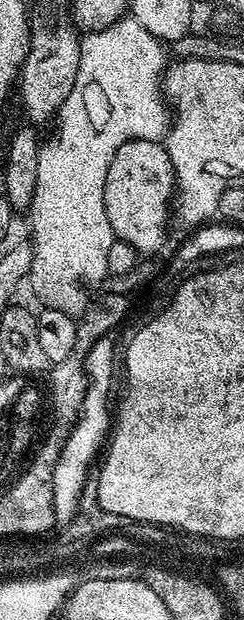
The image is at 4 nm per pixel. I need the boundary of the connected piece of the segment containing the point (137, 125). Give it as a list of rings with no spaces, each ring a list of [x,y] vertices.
[[[133,17],[117,19],[110,27],[83,34],[80,42],[82,48],[76,85],[58,110],[58,136],[54,144],[39,150],[36,193],[28,212],[30,227],[34,230],[34,256],[28,283],[34,286],[43,308],[60,309],[60,313],[75,317],[84,314],[88,298],[80,288],[74,286],[77,283],[98,283],[102,278],[107,278],[108,249],[112,249],[115,241],[114,230],[104,209],[104,157],[114,155],[120,145],[133,139],[165,140],[172,122],[171,112],[166,112],[162,104],[164,72],[168,67],[167,48],[152,33],[148,33],[140,21]]]

